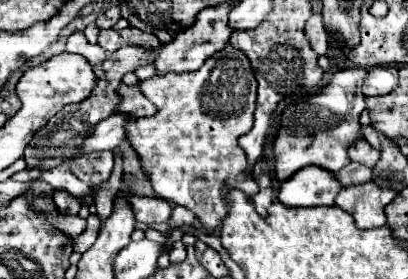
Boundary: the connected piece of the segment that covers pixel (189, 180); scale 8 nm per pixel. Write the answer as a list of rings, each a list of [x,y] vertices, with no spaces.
[[[228,44],[196,72],[148,78],[138,86],[156,106],[156,114],[130,120],[126,138],[140,156],[154,196],[192,210],[204,230],[214,232],[222,224],[226,210],[230,210],[230,206],[222,206],[222,182],[242,190],[246,196],[258,192],[246,154],[238,146],[238,138],[252,128],[256,108],[256,78],[250,60]]]

